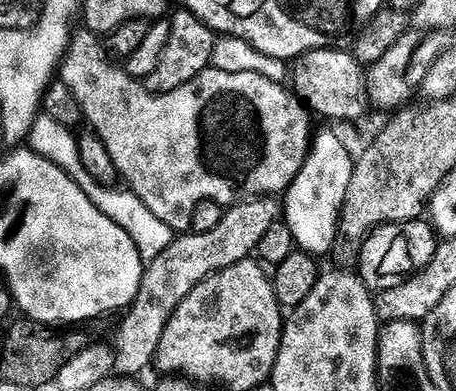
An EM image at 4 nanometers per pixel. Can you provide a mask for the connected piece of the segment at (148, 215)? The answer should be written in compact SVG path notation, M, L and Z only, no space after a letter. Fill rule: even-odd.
M46 114L38 115L34 119L34 124L27 136L28 147L37 155L43 156L44 159L54 163L58 168L67 172L79 188L83 189L84 195L109 220L117 224L135 241L135 246L140 252L142 263L148 264L162 255L163 252L170 246L175 237L175 232L157 216L132 191L123 188L111 189L102 186L93 176L87 171L84 164L85 156L81 152L77 135L74 129L71 129L61 122L51 118Z

